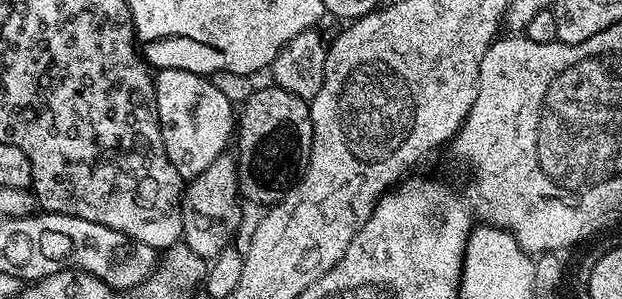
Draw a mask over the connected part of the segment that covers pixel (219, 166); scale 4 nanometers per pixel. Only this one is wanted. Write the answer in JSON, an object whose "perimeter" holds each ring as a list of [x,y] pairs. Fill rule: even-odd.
{"perimeter":[[[228,154],[220,155],[209,168],[206,168],[206,172],[200,173],[187,183],[181,195],[183,243],[200,258],[215,259],[229,243],[227,233],[240,222],[242,214],[238,200],[240,201],[240,193],[235,159]]]}

